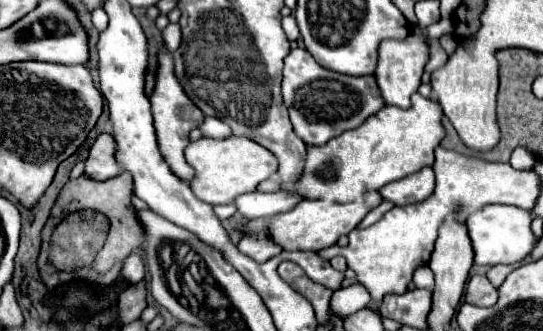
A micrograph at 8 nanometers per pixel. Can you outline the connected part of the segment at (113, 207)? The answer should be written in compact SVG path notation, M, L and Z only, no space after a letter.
M121 173L109 181L103 181L103 183L97 183L97 181L91 181L91 179L85 179L85 175L81 175L79 179L75 181L69 181L53 209L51 209L51 221L53 223L59 223L63 217L67 217L71 211L81 211L81 209L93 209L93 211L101 211L107 219L109 219L109 233L107 233L107 241L103 245L103 249L99 251L97 259L89 265L89 267L83 267L81 271L75 271L71 275L59 275L59 281L61 283L69 283L73 279L83 279L83 281L89 281L91 285L103 289L103 287L109 287L117 277L119 277L119 269L121 269L121 263L127 255L131 255L133 251L137 251L141 247L141 243L145 241L143 239L143 231L141 231L141 225L137 223L133 211L135 207L131 205L131 193L133 193L133 179L129 173Z

